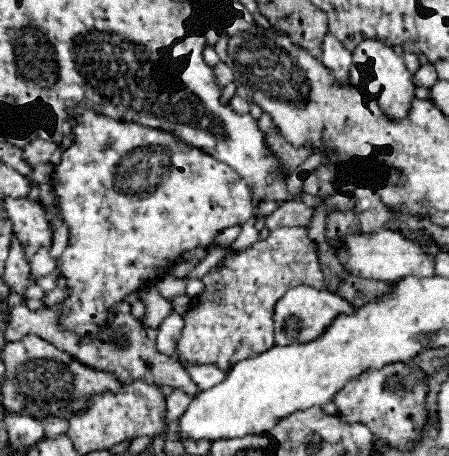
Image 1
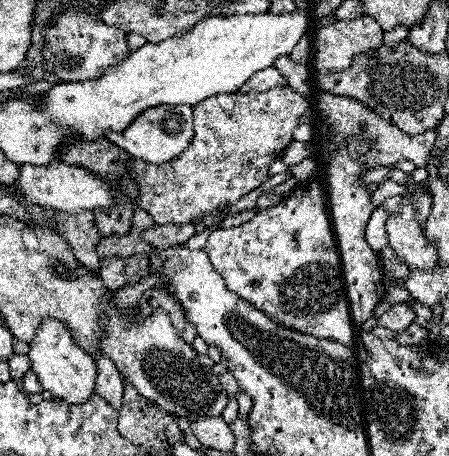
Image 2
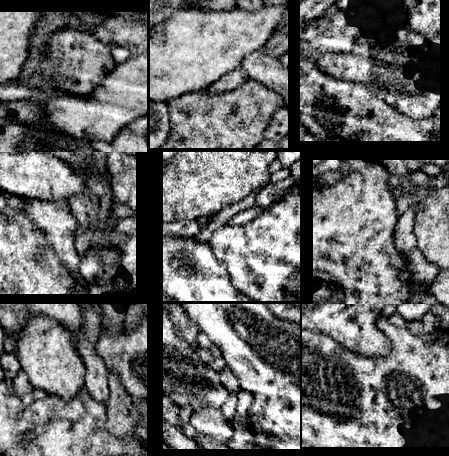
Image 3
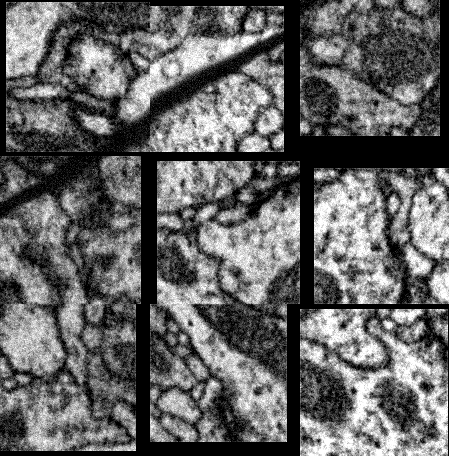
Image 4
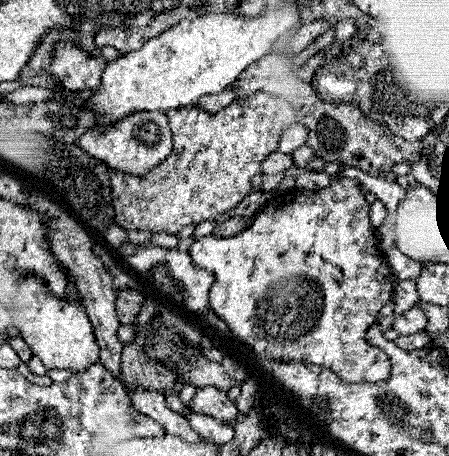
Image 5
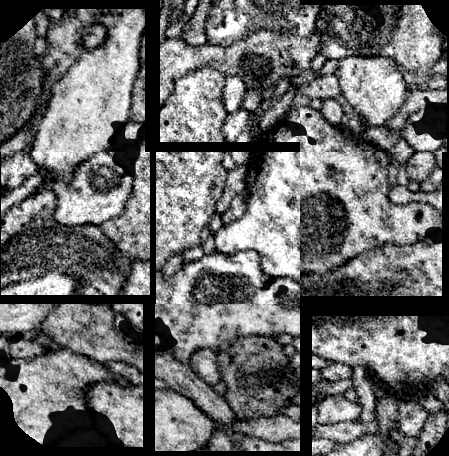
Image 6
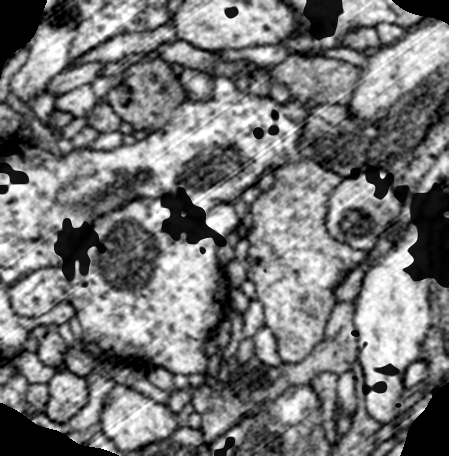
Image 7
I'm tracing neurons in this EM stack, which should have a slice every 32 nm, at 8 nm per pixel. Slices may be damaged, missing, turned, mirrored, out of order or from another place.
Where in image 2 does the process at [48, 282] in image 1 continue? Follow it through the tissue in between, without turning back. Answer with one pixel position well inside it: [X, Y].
[389, 189]

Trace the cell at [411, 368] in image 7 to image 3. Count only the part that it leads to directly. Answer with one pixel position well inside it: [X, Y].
[251, 0]

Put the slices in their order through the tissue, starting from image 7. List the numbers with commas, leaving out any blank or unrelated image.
7, 6, 5, 4, 3, 2, 1

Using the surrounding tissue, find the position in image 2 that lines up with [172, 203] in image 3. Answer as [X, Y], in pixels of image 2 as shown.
[168, 206]

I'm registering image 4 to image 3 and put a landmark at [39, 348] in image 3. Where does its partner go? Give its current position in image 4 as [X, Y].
[21, 335]

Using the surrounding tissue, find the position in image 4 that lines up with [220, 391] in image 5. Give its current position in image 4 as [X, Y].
[184, 390]

